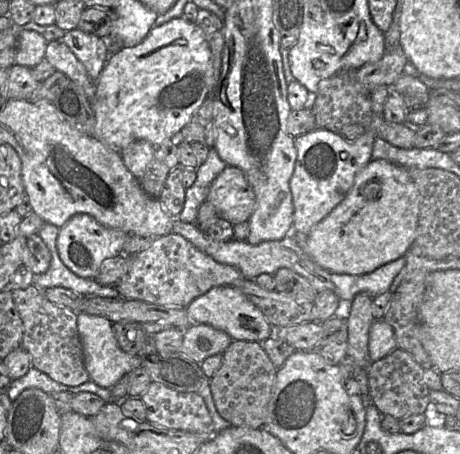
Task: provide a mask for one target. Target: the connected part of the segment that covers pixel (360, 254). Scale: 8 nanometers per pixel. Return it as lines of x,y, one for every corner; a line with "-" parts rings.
371,159
355,176
345,198
309,232
302,249
315,263
336,274
364,275
404,256
416,238
420,195
407,168
383,159

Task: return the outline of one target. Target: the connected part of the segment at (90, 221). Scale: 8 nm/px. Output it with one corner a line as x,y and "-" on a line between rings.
76,214
59,230
57,250
64,265
77,276
94,279
102,263
123,254
123,245
129,234
105,227
88,214

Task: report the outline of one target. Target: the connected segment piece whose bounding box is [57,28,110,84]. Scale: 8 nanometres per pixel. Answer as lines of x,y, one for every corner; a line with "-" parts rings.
79,29
67,31
61,41
84,65
90,79
97,84
109,58
109,41

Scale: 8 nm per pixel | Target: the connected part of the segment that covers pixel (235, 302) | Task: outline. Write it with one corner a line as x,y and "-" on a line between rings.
218,286
195,298
186,308
193,324
206,324
227,333
233,341
251,341
262,343
270,338
273,327
256,307
238,288

